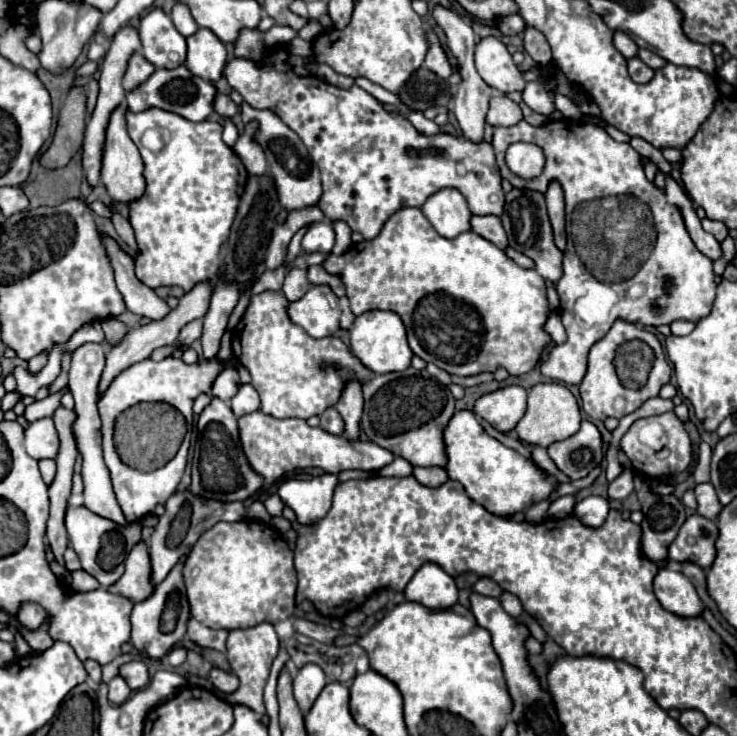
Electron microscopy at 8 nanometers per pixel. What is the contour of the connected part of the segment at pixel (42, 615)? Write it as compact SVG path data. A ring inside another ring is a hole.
M28 602L26 606L22 606L22 610L16 614L16 618L18 618L18 622L20 622L26 630L34 632L34 630L38 630L38 628L46 622L46 612L42 610L42 606Z

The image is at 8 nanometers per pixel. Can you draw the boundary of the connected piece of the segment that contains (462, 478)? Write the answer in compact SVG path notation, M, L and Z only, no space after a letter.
M456 410L452 414L444 428L444 446L448 458L446 472L450 480L462 484L464 492L492 514L516 514L526 506L548 498L554 490L554 484L546 472L538 470L516 450L488 436L470 410Z

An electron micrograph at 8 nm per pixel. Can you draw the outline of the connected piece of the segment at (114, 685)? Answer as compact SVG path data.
M116 676L116 678L110 680L110 684L108 684L108 700L110 700L110 704L120 706L130 698L130 694L132 694L132 690L128 688L128 684L126 684L126 680L122 676Z

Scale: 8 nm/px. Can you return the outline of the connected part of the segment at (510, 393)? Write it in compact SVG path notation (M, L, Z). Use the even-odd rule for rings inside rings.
M516 384L484 394L474 404L474 414L490 422L500 432L512 430L524 412L526 412L526 390Z

